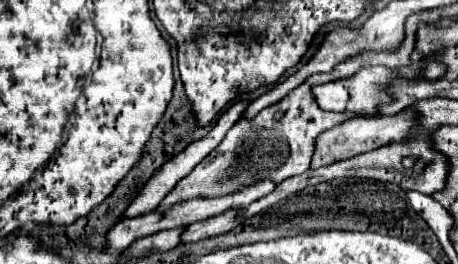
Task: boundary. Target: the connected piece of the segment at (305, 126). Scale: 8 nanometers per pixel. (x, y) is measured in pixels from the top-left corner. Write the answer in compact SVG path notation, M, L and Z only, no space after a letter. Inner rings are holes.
M332 73L312 75L308 77L306 83L302 83L302 87L296 87L292 93L280 99L280 103L266 107L252 119L240 119L226 133L222 143L202 163L198 163L188 173L188 177L176 183L176 187L164 197L158 209L174 207L176 203L182 203L188 199L204 199L204 197L214 199L216 195L230 195L232 191L236 191L236 187L248 187L248 183L254 183L256 179L272 179L278 185L288 177L304 173L310 165L316 137L322 131L354 117L350 113L322 111L314 103L314 97L310 95L310 87L318 83L328 83L328 81L332 81Z

